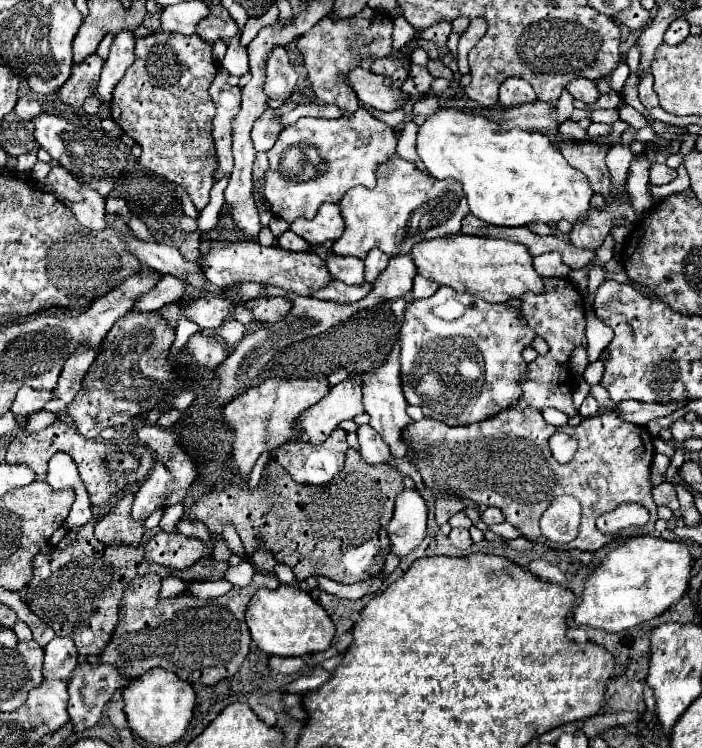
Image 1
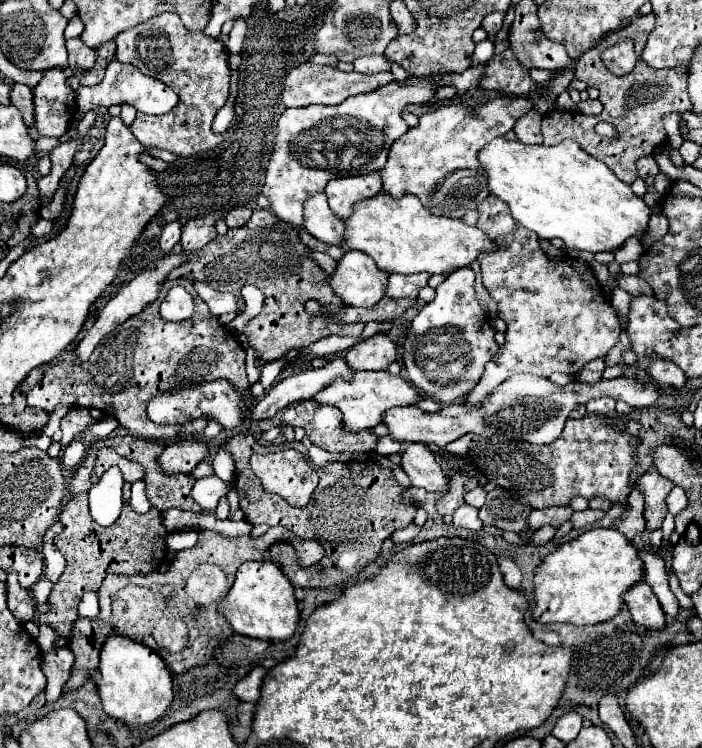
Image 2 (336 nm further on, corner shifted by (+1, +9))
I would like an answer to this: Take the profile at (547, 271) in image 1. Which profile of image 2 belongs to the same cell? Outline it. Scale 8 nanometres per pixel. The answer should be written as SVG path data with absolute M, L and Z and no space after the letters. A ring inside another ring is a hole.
M501 136L488 144L480 150L478 159L489 176L489 192L503 200L511 208L513 218L539 234L539 238L561 238L567 248L587 250L593 254L619 248L629 236L639 236L639 240L643 238L651 214L643 198L637 198L631 192L631 186L621 182L603 162L589 156L575 140L563 140L555 146L529 146Z

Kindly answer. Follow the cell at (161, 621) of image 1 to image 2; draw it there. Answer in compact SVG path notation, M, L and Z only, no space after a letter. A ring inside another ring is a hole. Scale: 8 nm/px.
M277 525L270 527L262 536L239 536L225 538L211 530L199 532L199 552L197 544L189 550L177 552L165 574L133 574L133 576L117 576L109 574L99 588L99 604L101 612L97 618L79 618L73 626L73 648L75 662L71 668L71 676L63 686L63 694L75 692L87 678L91 678L93 670L99 668L99 652L109 636L127 636L151 650L155 650L169 666L173 674L183 674L191 668L207 664L215 648L219 648L225 640L229 640L235 632L227 618L217 612L219 602L229 592L235 580L235 570L245 560L263 560L265 551L279 541L288 541L295 545L298 563L301 566L312 566L323 558L323 548L315 540L297 540L289 530Z

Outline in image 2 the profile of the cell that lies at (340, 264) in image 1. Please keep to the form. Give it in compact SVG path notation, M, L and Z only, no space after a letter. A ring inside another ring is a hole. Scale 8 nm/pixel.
M323 194L311 196L311 200L307 200L303 228L325 244L331 244L331 246L343 244L345 222L335 220L333 212L327 208L327 198Z

